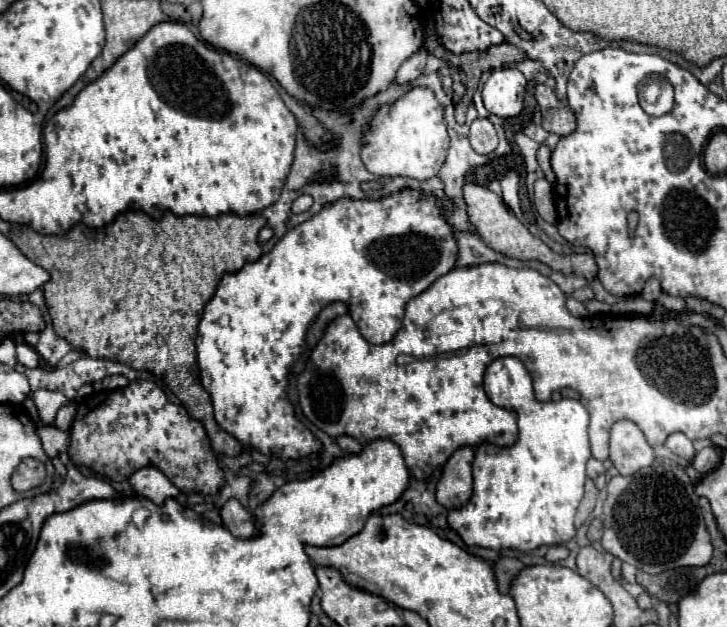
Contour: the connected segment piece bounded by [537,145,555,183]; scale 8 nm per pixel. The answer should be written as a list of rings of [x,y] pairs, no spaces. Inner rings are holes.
[[[541,145],[541,147],[539,147],[537,161],[539,161],[539,165],[541,165],[543,173],[545,173],[545,179],[547,179],[549,183],[555,183],[555,173],[553,173],[553,169],[551,169],[551,151],[547,149],[547,145]]]

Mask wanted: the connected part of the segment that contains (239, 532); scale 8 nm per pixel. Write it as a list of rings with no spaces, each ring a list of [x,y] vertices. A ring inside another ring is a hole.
[[[229,499],[223,507],[221,507],[221,519],[223,525],[241,539],[249,539],[255,535],[255,525],[253,525],[253,517],[251,513],[237,501],[237,499]]]

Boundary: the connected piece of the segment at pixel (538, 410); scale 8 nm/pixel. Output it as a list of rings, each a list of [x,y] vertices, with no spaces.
[[[499,357],[485,371],[485,393],[495,405],[517,409],[519,439],[511,447],[479,445],[473,463],[473,497],[459,511],[449,513],[449,525],[457,531],[467,547],[485,549],[517,549],[531,551],[541,545],[563,545],[575,535],[575,511],[583,497],[585,463],[591,457],[587,427],[589,413],[575,399],[541,403],[533,397],[531,377],[523,363],[515,357]]]

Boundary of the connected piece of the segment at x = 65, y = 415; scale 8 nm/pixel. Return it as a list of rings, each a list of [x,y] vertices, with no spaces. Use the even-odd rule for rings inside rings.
[[[75,403],[63,405],[63,407],[57,411],[53,425],[59,427],[59,429],[63,429],[63,431],[69,431],[69,429],[71,429],[71,423],[73,423],[73,417],[75,417],[75,411],[77,411]]]

